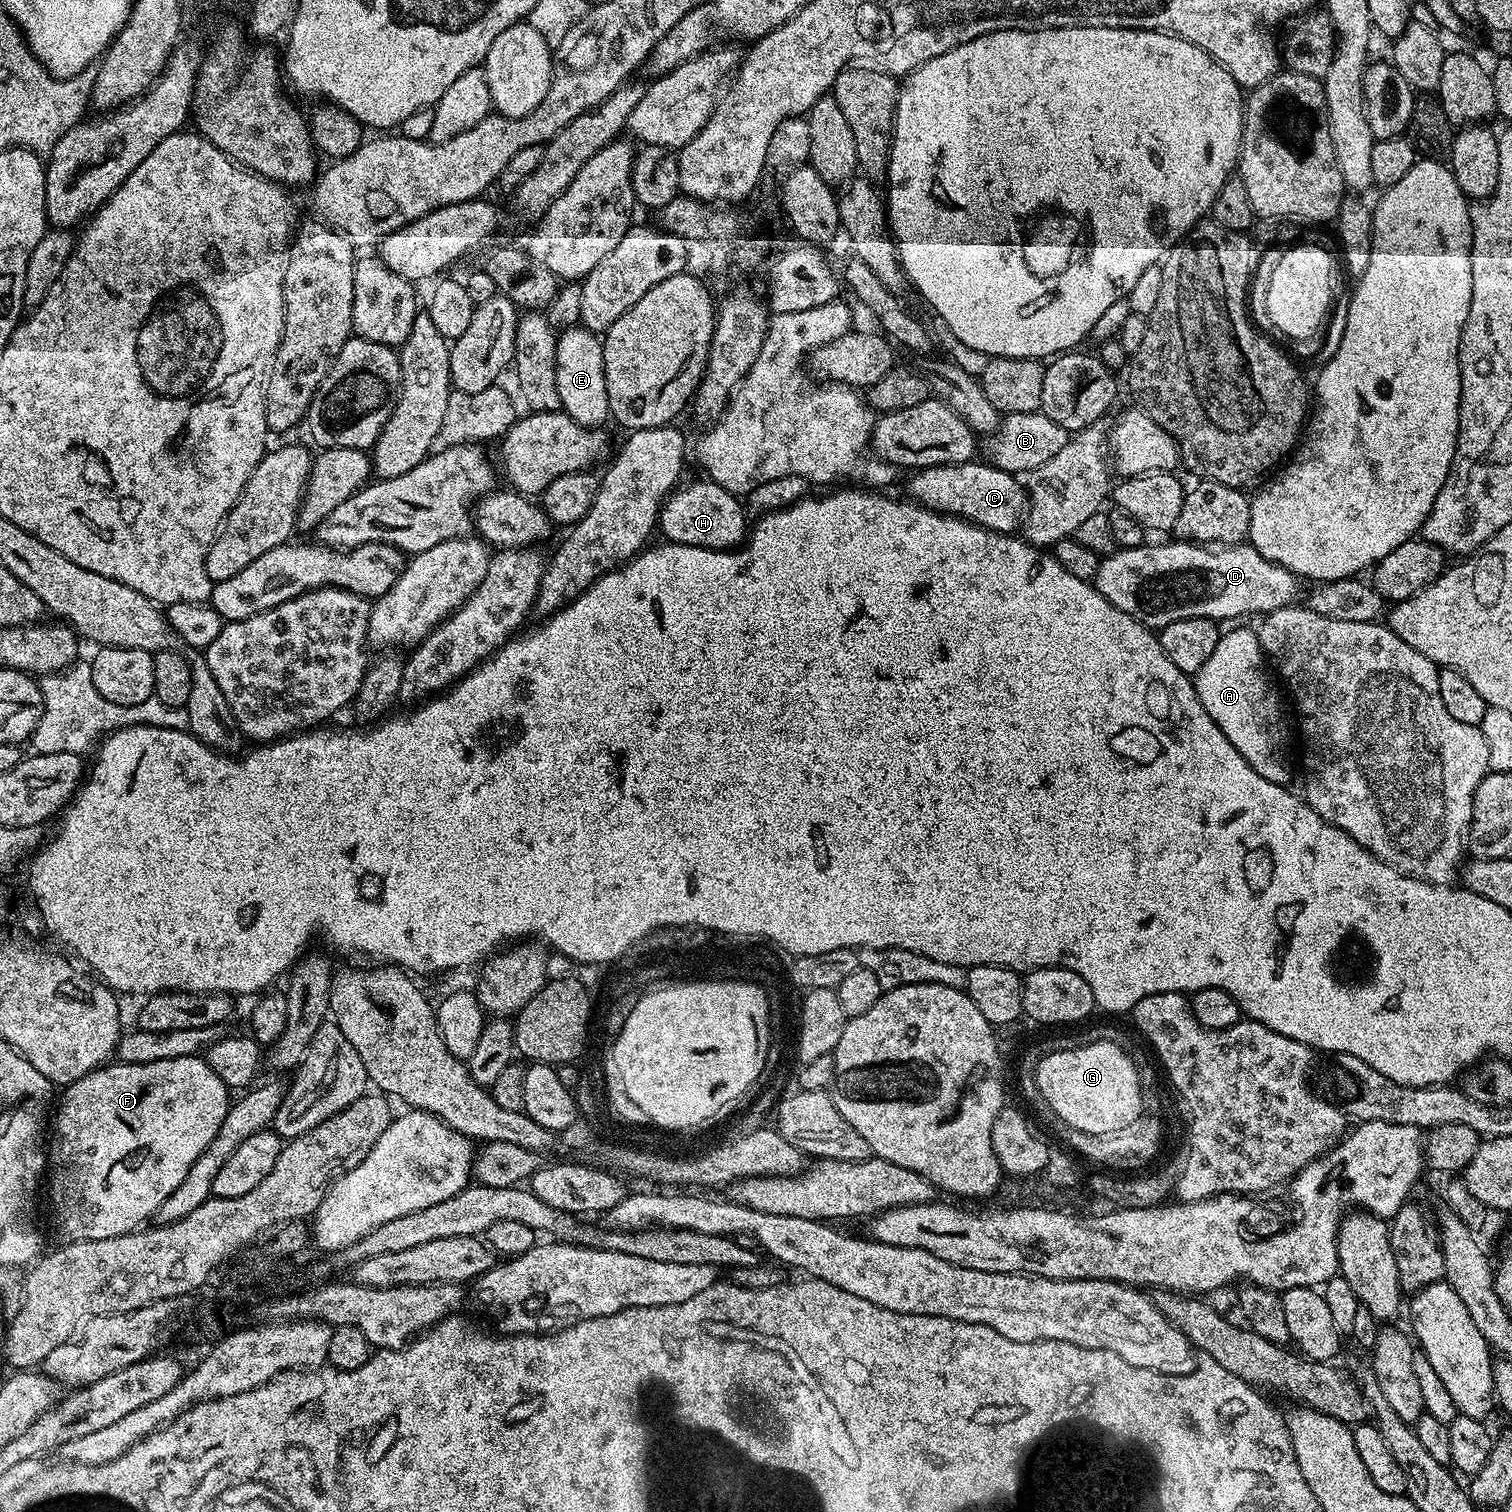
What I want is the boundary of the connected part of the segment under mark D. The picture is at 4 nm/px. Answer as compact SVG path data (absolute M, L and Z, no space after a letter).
M1179 538L1173 541L1173 544L1145 542L1136 548L1117 547L1115 552L1103 557L1098 566L1094 581L1098 594L1102 594L1106 602L1118 606L1118 610L1130 614L1153 630L1170 626L1170 622L1178 622L1182 618L1210 618L1225 622L1236 620L1239 616L1252 616L1255 612L1267 614L1279 608L1287 608L1295 601L1292 599L1296 596L1298 577L1290 570L1262 558L1262 554L1258 554L1251 543L1215 548Z

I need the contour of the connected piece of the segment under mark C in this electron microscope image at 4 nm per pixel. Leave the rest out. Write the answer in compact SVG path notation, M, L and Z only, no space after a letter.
M991 462L976 464L939 464L933 468L922 468L911 473L907 495L915 503L932 512L943 512L946 516L959 516L969 524L976 524L990 532L1012 534L1021 527L1028 507L1028 493L1013 473L995 468Z

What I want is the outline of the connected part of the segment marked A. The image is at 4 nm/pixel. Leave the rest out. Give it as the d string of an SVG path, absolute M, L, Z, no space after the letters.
M1248 628L1225 631L1214 654L1206 658L1202 670L1194 673L1196 693L1206 706L1206 714L1214 718L1218 730L1230 738L1234 750L1250 762L1262 778L1275 784L1291 785L1292 764L1288 761L1288 716L1280 692L1264 673L1266 657L1260 648L1260 638Z

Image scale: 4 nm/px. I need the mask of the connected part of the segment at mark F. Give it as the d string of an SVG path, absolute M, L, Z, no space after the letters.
M183 1056L173 1060L162 1062L146 1062L145 1064L122 1064L119 1062L109 1063L102 1068L95 1068L90 1074L78 1078L74 1083L63 1089L64 1097L60 1100L60 1109L54 1112L54 1128L56 1124L56 1141L51 1141L50 1155L46 1160L46 1188L52 1195L52 1208L56 1211L56 1224L65 1241L98 1240L118 1238L137 1231L145 1222L155 1217L162 1202L174 1194L174 1190L190 1174L190 1168L194 1165L200 1155L206 1150L222 1126L230 1107L230 1089L222 1082L209 1066L207 1059L200 1056Z

